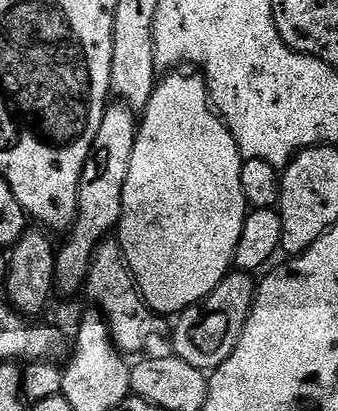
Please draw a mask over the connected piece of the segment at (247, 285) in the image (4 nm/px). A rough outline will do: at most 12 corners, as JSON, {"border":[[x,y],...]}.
{"border":[[228,272],[174,319],[174,357],[214,372],[231,355],[257,282]]}

